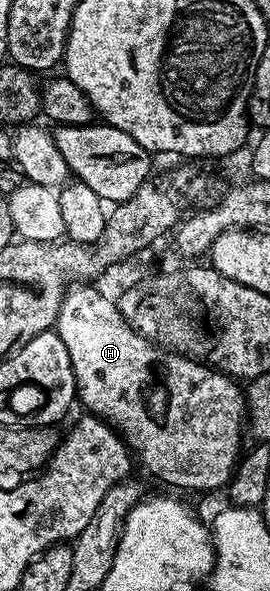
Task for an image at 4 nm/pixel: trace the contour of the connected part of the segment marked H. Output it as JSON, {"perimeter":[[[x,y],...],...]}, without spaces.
{"perimeter":[[[78,284],[66,288],[62,298],[59,313],[57,315],[57,323],[55,332],[59,335],[59,339],[63,339],[63,343],[67,347],[67,355],[71,355],[71,367],[75,371],[75,383],[77,384],[77,396],[80,404],[85,404],[90,414],[94,417],[101,418],[102,421],[109,422],[121,438],[124,439],[126,445],[129,446],[134,458],[150,473],[153,477],[158,477],[165,485],[174,485],[177,489],[194,489],[195,492],[201,493],[204,489],[221,489],[224,490],[229,482],[233,480],[233,475],[237,467],[237,462],[242,456],[241,449],[241,429],[247,425],[247,397],[233,377],[226,375],[224,372],[218,371],[216,368],[210,367],[203,363],[200,365],[197,359],[192,356],[182,356],[180,353],[168,352],[160,346],[153,344],[143,335],[139,334],[125,321],[123,315],[117,307],[117,302],[111,296],[104,297],[97,289],[92,289],[92,284]]]}

